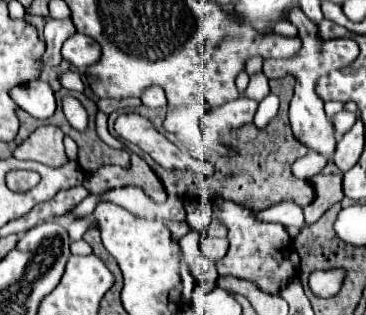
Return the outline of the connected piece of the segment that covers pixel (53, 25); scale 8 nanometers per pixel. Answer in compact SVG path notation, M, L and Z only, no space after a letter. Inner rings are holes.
M49 19L44 26L45 55L41 57L43 65L57 65L61 61L61 45L67 37L75 33L75 25L69 19Z

